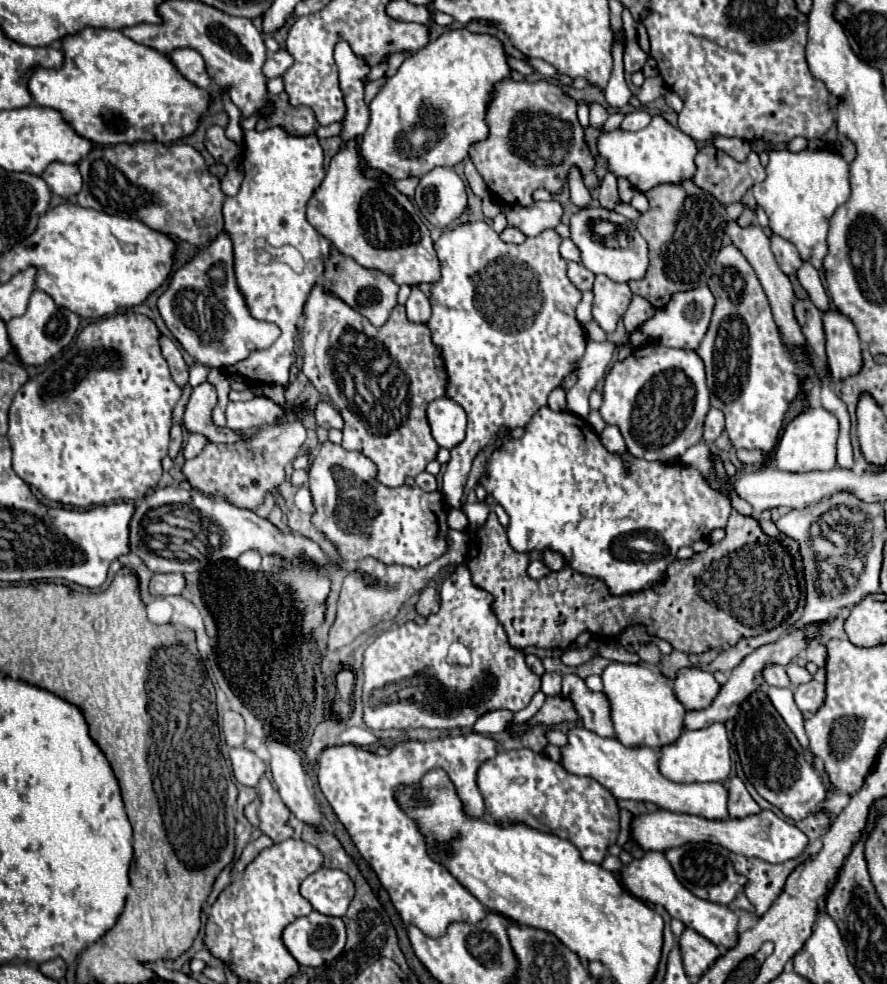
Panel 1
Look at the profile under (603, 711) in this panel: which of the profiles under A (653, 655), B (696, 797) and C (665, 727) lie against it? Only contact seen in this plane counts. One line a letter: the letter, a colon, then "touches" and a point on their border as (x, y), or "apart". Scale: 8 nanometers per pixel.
A: apart
B: touches (595, 732)
C: touches (611, 712)

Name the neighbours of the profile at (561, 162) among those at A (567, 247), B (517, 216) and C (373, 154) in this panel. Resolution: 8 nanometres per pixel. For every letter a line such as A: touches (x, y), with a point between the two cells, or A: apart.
A: apart
B: touches (518, 205)
C: touches (485, 116)

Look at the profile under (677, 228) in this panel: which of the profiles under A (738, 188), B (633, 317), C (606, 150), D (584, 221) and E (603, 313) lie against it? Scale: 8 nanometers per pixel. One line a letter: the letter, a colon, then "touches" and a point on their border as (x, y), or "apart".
A: touches (708, 192)
B: touches (645, 299)
C: touches (669, 182)
D: touches (648, 253)
E: touches (630, 288)

